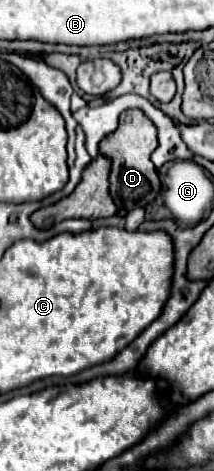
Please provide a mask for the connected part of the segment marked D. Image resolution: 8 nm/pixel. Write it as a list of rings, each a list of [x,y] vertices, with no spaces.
[[[138,109],[122,113],[118,129],[100,141],[100,149],[98,149],[100,155],[104,155],[112,161],[110,195],[118,209],[132,211],[136,207],[146,207],[160,193],[160,179],[158,179],[158,173],[156,173],[152,161],[150,161],[150,155],[156,149],[156,145],[158,145],[156,127]]]

